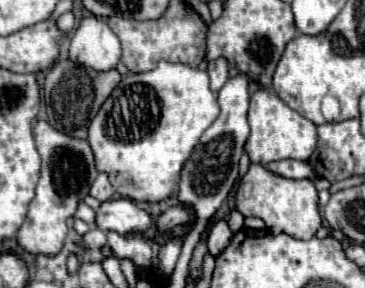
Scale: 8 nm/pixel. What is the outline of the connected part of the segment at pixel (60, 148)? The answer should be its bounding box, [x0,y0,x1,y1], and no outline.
[16,122,98,256]

